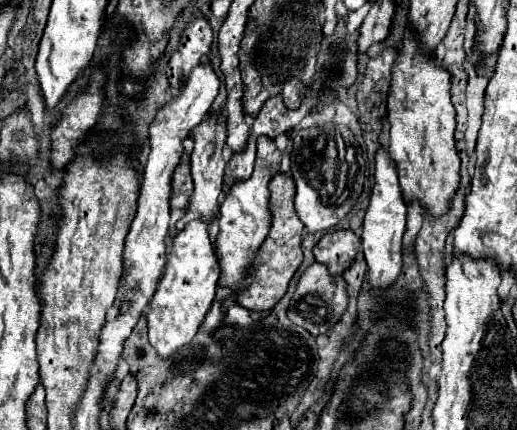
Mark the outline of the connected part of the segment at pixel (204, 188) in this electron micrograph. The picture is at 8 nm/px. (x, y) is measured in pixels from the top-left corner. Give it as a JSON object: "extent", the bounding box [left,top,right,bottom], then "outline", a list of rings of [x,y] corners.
{"extent":[171,116,225,236],"outline":[[[209,116],[193,130],[193,138],[195,138],[195,148],[191,154],[191,176],[195,182],[195,190],[185,216],[177,222],[177,228],[173,230],[171,236],[179,234],[185,228],[185,224],[189,224],[191,220],[201,220],[209,224],[219,218],[219,194],[223,192],[223,168],[225,168],[225,162],[221,158],[221,150],[225,144],[225,124],[219,124],[215,116]]]}

